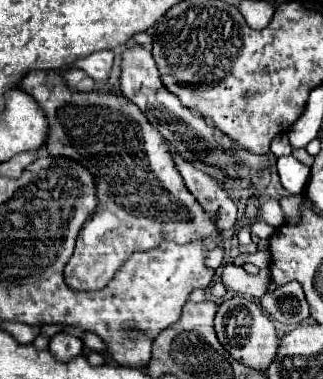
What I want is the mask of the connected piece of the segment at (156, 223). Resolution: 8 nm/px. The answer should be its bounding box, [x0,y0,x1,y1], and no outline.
[20,71,218,291]

